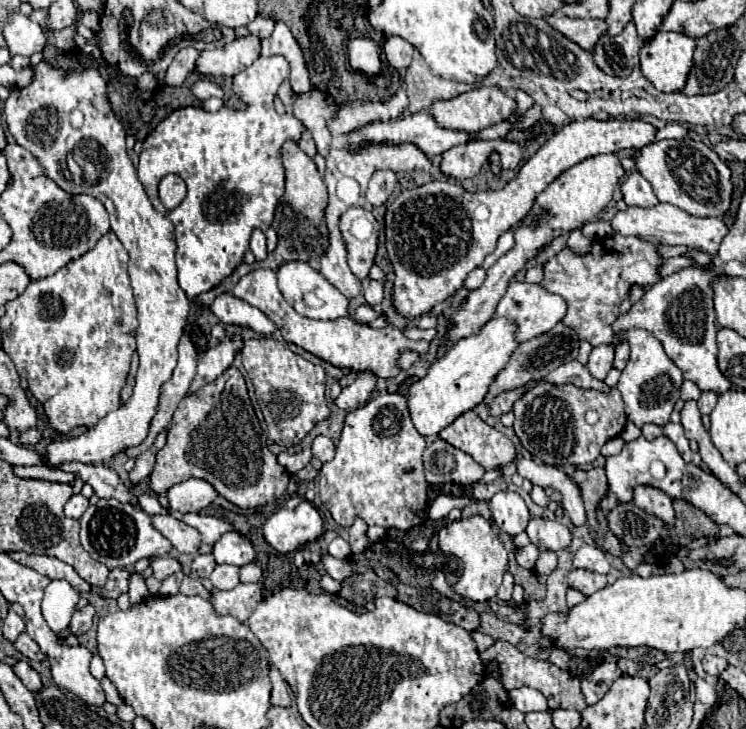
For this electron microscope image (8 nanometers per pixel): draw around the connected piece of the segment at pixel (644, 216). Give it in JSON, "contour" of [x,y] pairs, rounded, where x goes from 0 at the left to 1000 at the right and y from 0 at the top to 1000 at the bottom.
{"contour":[[[879,280],[871,285],[847,285],[845,283],[839,291],[828,291],[818,302],[818,307],[820,307],[823,318],[828,318],[834,324],[855,324],[855,326],[861,326],[866,332],[877,332],[877,335],[895,335],[895,337],[917,335],[922,340],[941,340],[952,351],[957,351],[962,346],[962,337],[976,316],[976,310],[968,305],[968,299],[925,296],[901,280]]]}

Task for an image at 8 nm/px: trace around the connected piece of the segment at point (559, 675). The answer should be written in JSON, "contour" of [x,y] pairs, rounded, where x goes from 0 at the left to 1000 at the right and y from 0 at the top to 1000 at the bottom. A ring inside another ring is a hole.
{"contour":[[[662,881],[660,889],[643,894],[646,905],[649,908],[657,908],[657,905],[665,905],[668,914],[670,914],[670,936],[678,947],[689,947],[689,944],[700,944],[700,941],[710,941],[710,944],[718,944],[724,947],[732,957],[735,957],[735,968],[737,974],[745,974],[745,971],[764,971],[764,974],[783,974],[788,966],[783,963],[783,955],[780,955],[780,947],[777,947],[777,933],[775,930],[767,930],[759,919],[737,911],[737,908],[729,908],[729,905],[716,905],[716,903],[708,903],[702,900],[700,894],[694,894],[686,883],[681,881]]]}

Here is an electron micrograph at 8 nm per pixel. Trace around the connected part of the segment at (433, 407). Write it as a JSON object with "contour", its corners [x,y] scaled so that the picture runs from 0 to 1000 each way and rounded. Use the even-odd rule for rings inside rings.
{"contour":[[[660,436],[641,458],[630,464],[619,464],[601,486],[587,491],[571,510],[568,519],[558,521],[547,532],[547,562],[555,587],[566,598],[584,598],[601,582],[606,582],[617,568],[641,557],[657,524],[678,502],[684,486],[694,477],[689,469],[689,447],[676,436]]]}

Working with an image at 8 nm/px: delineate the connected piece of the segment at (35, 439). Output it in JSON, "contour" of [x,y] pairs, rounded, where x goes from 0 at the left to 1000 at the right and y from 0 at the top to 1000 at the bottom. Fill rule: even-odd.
{"contour":[[[40,587],[35,593],[27,593],[27,609],[29,612],[46,612],[56,604],[56,595],[48,587]]]}

